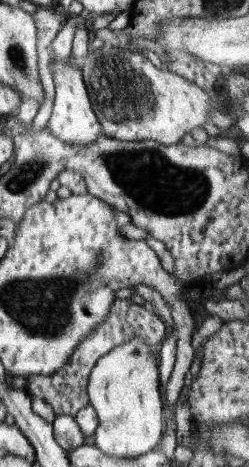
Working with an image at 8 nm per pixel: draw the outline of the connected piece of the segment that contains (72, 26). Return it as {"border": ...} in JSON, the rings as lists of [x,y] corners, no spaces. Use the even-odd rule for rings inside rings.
{"border":[[[75,18],[66,20],[57,36],[52,40],[48,49],[51,53],[51,74],[53,75],[54,87],[56,88],[56,97],[54,97],[54,106],[52,115],[49,119],[47,127],[56,134],[60,140],[70,142],[70,144],[90,144],[96,142],[96,136],[103,131],[88,94],[88,89],[85,87],[81,68],[71,65],[70,57],[72,57],[72,40],[74,40],[75,29],[77,28]]]}

